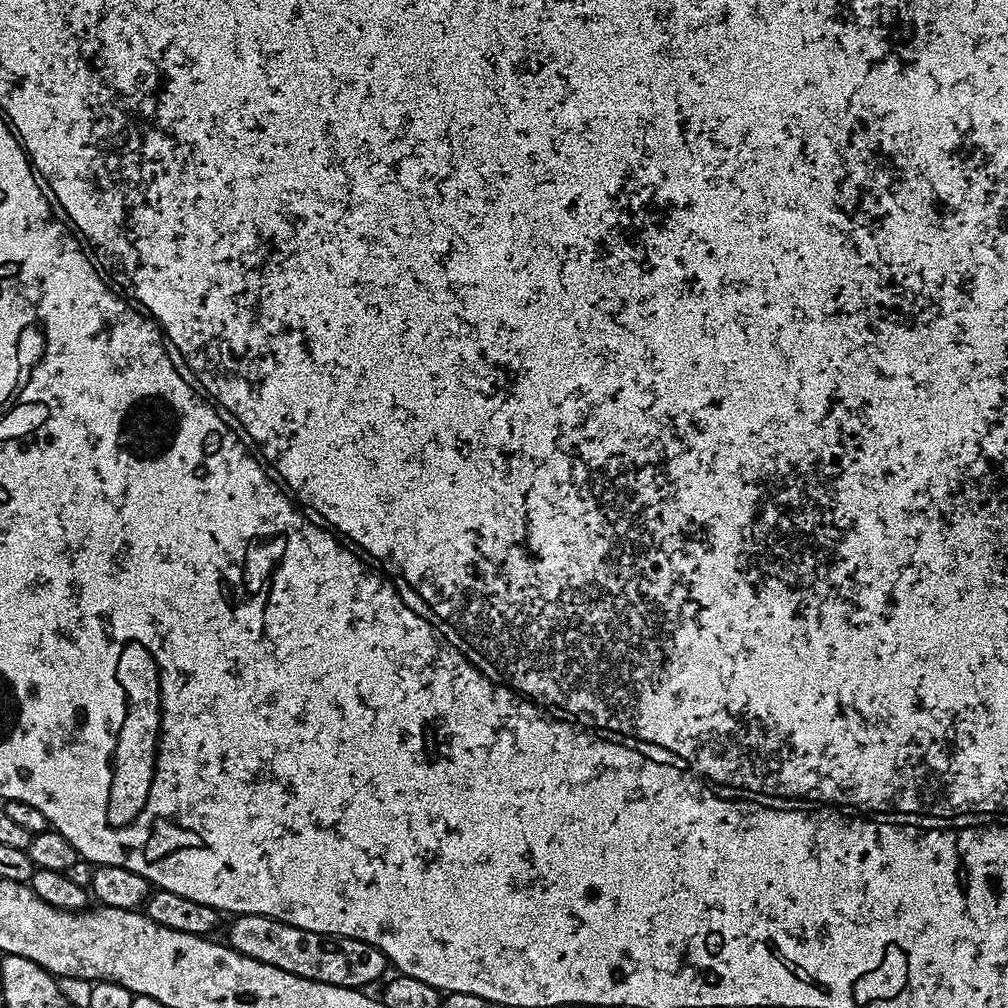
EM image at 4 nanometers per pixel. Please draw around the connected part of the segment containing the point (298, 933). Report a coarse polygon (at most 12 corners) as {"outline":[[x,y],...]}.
{"outline":[[237,915],[229,948],[278,970],[364,990],[390,968],[358,938]]}

